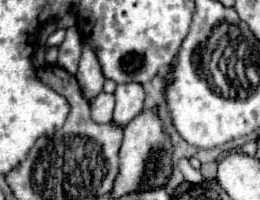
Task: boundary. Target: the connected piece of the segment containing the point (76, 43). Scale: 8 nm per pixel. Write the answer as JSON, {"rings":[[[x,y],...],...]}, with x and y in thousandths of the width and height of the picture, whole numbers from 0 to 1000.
{"rings":[[[265,135],[250,205],[227,235],[227,335],[265,355],[273,375],[288,375],[296,335],[304,335],[304,295],[312,295],[312,235],[319,235],[319,195],[312,195],[296,135]]]}

